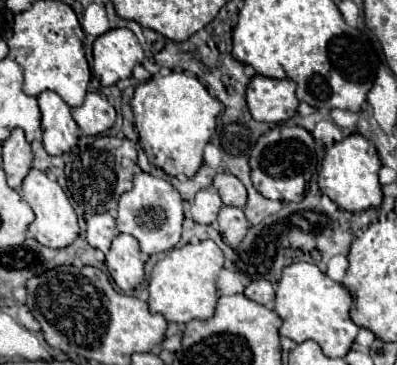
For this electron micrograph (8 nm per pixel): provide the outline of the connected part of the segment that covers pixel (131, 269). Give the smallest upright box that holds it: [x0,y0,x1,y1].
[105,233,145,291]

